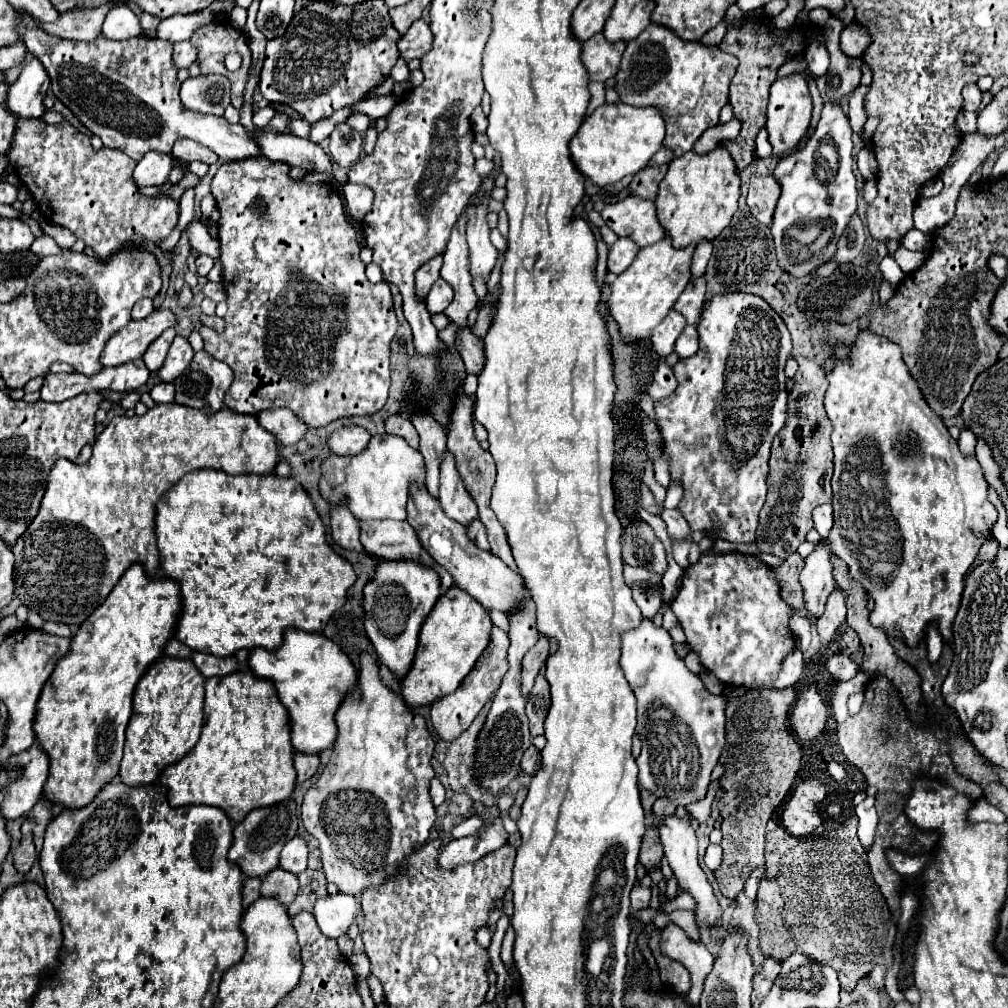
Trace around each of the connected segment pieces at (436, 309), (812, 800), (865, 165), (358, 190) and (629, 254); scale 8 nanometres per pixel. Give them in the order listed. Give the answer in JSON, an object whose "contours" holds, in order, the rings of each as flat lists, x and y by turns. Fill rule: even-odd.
{"contours":[[[438,279,430,293,426,295,426,305,428,305,428,311,430,313,440,313,444,311,450,303,452,303,452,297,454,297,454,289,450,283,446,283,444,279]],[[806,779,794,789,794,795,782,813,782,823,788,829,788,835,790,833,814,835,812,829,816,829,822,821,820,805,824,797,826,789,816,779]],[[864,147,864,149,858,153,856,165,858,165,858,169,860,169,860,173,862,173,862,177,864,177,866,181,874,181,874,179,876,179,878,163,876,163,876,159,874,159,874,153,872,153,868,147]],[[346,183,344,189,344,199,346,199,346,209,350,213,350,217,358,223,364,221,364,217,368,215,368,211,372,209,374,203,374,193,372,189,364,187,364,185,354,185,354,183]],[[620,237,608,251,608,271,612,273,622,273,624,269,630,267,638,253,638,245,634,241,628,241,628,237]]]}

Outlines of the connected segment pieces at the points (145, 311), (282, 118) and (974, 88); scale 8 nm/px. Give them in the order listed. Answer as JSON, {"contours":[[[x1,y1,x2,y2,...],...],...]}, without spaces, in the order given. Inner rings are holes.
{"contours":[[[140,299,140,301,134,305,134,309,132,309,132,317,134,317,134,319,146,319,152,311,154,311,152,299]],[[276,109,276,117,270,122,269,128,275,133,286,133,289,132,291,121,290,117]],[[966,85,962,91,962,97,964,97,964,109,966,111,978,111,980,109,982,91,978,89,978,85]]]}

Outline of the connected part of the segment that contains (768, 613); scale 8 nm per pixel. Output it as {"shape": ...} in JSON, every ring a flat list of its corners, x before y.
{"shape":[[710,547,704,555,700,555,698,563,684,571,682,587,676,599,670,603,670,609,686,633,688,647,698,653,700,663,726,685,746,689,772,689,784,659,796,649,796,639,790,627,792,607,780,595,776,571,758,557,744,555,740,551,714,553,714,547]]}

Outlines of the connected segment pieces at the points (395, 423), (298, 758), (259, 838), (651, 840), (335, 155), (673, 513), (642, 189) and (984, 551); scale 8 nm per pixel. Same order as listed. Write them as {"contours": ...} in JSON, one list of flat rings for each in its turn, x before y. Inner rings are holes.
{"contours":[[[404,413,390,415,390,417,384,421,384,429,386,429,386,433,404,437,412,447,418,447,418,433,416,433,414,425,410,423,410,419,408,419]],[[296,753,294,755,294,767,298,771,298,783,308,781,318,771,318,765,320,765,318,755,302,755,302,753]],[[294,799,280,801,272,807,262,807,250,811,242,823,234,827,234,843,228,859,236,863,248,877,264,877,278,867,282,847,296,835,300,821,300,809]],[[646,829,644,833,644,841,642,841,642,849,640,849,640,863,648,869,648,873,652,873,654,869,660,867,662,863,662,841,656,833,656,829]],[[338,123,330,135,330,157,340,167,352,167,362,155,362,137,346,123]],[[666,509,666,511,662,513,662,519,664,519,664,523,668,525,668,533,670,533,672,537,680,539,680,537,686,537,686,535,690,533,688,521,684,519,684,515,682,515,680,509]],[[658,165,658,167,644,167,642,171,638,171,634,175,634,179,630,181,628,189,638,195,638,197,648,197,654,199,658,195,658,185,662,181,662,177,666,175,666,165]],[[990,533,988,539,984,541,984,545,980,547,980,553,978,553,978,557,976,557,972,569,976,569,978,565,982,565,984,561,994,561,994,559,996,559,996,553,998,553,998,541,996,541,994,535]]]}

